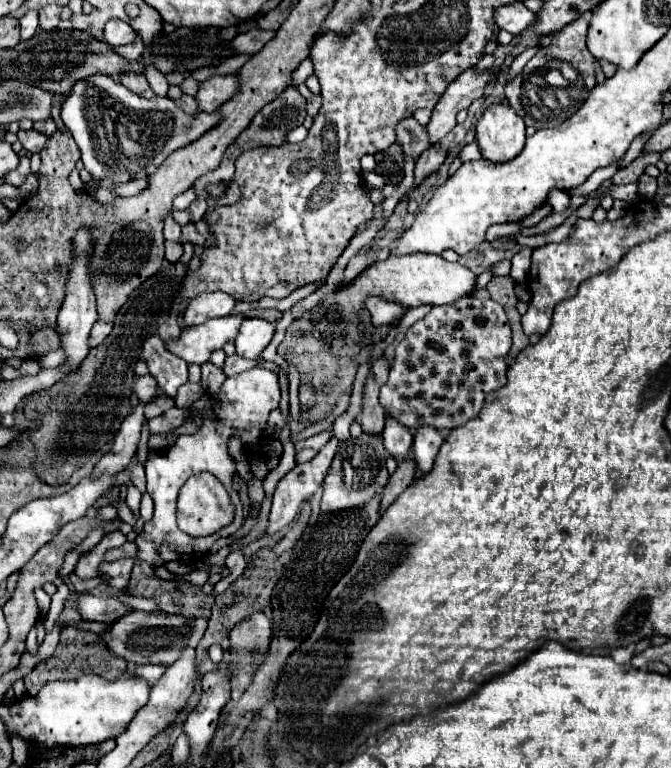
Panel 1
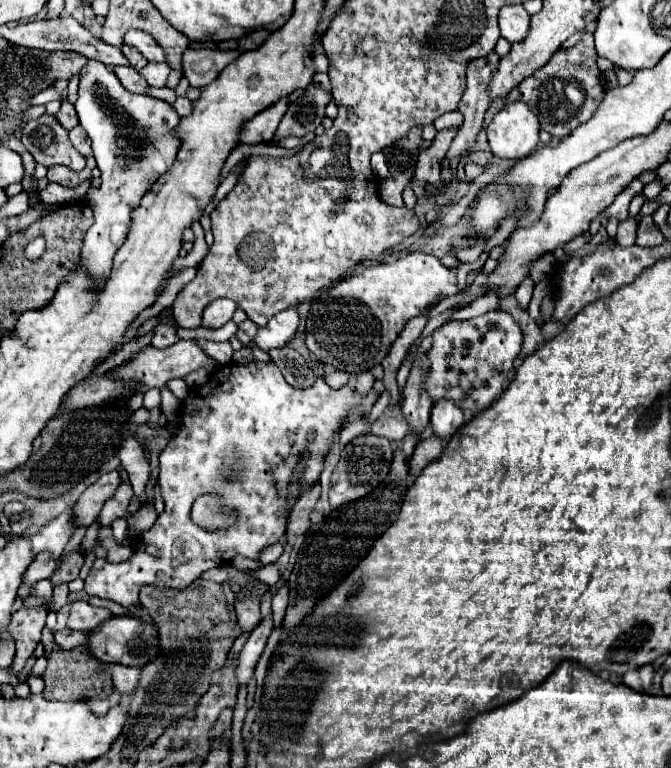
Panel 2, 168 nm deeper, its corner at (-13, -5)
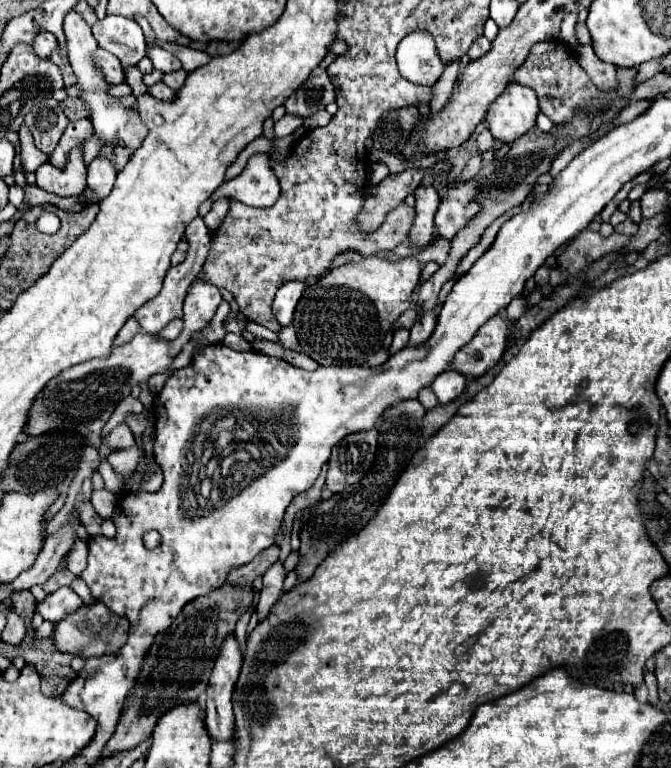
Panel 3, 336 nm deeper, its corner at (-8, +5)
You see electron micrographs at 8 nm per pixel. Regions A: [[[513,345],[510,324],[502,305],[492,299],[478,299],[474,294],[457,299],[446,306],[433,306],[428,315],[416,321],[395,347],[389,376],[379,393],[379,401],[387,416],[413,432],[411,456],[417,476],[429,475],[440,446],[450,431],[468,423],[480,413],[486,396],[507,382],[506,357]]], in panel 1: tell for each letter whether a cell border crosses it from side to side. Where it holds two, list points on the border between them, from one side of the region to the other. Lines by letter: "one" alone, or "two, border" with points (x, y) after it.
A: two, border (413, 432), (422, 425), (429, 425), (444, 436)

